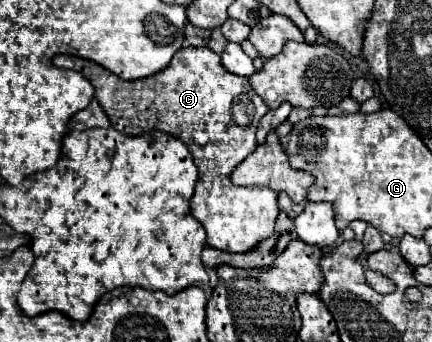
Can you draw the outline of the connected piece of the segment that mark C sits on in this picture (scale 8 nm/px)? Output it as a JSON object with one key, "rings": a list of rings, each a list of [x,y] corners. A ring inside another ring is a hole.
{"rings":[[[202,46],[202,48],[180,48],[170,66],[166,66],[164,70],[156,72],[154,76],[148,78],[140,78],[140,80],[122,80],[120,76],[112,74],[110,70],[106,70],[104,66],[92,62],[92,60],[84,60],[72,54],[58,54],[54,56],[54,66],[58,68],[68,68],[68,70],[76,70],[80,72],[84,78],[90,80],[90,84],[96,90],[96,100],[102,104],[104,112],[108,114],[112,128],[116,128],[118,132],[124,134],[138,134],[138,132],[148,132],[148,130],[162,130],[162,132],[170,132],[172,136],[176,136],[178,140],[182,140],[184,144],[190,144],[190,152],[197,162],[199,178],[194,188],[194,196],[192,196],[192,216],[196,216],[202,226],[206,228],[206,244],[224,252],[248,252],[252,250],[262,238],[268,238],[274,232],[274,222],[276,216],[280,212],[278,208],[278,194],[270,192],[268,188],[258,188],[258,186],[234,186],[230,182],[230,174],[232,170],[246,160],[254,150],[256,150],[256,126],[260,122],[260,118],[268,112],[266,104],[260,100],[260,96],[252,90],[248,78],[236,76],[232,72],[228,72],[222,64],[220,64],[220,56],[216,52],[212,52],[210,48]],[[194,128],[200,128],[204,132],[208,132],[210,136],[209,142],[202,148],[196,146],[190,140],[190,132]]]}

